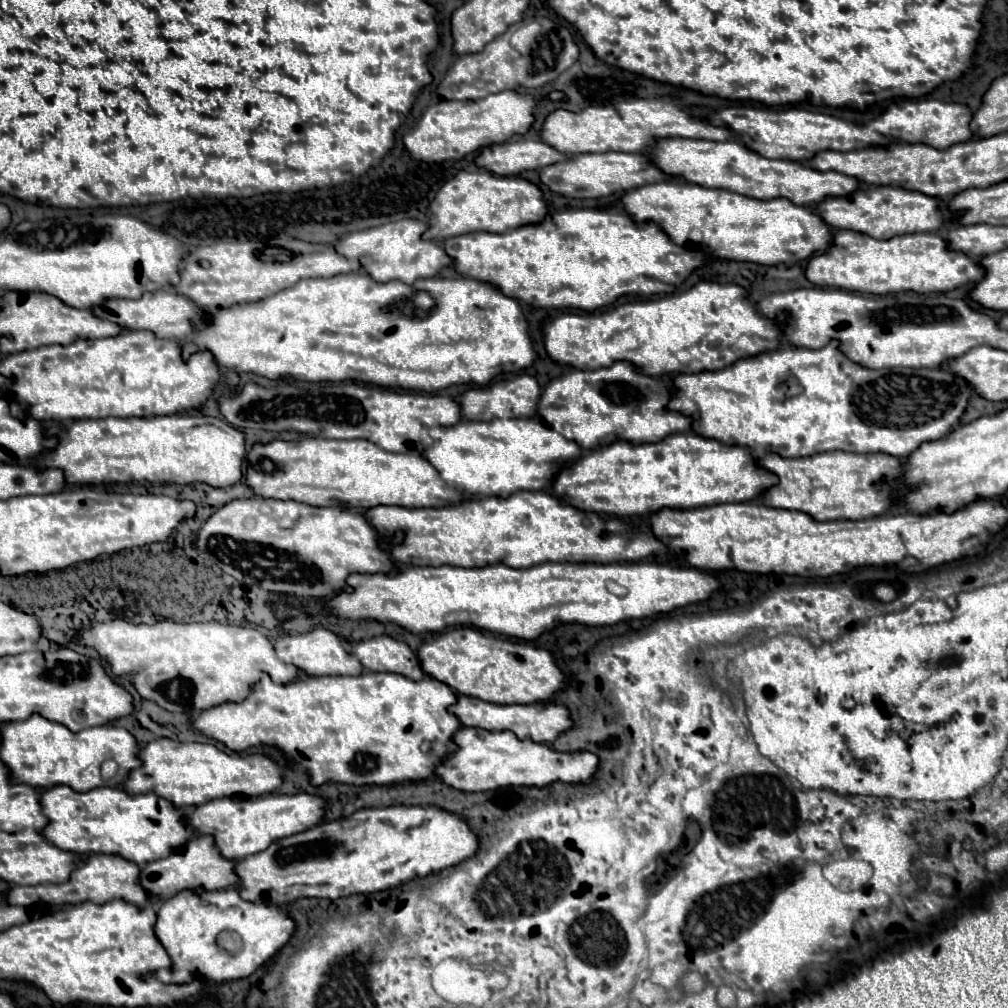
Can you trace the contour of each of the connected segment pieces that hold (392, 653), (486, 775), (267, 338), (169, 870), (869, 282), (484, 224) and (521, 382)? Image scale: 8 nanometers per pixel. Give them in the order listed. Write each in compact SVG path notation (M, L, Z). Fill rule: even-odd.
M388 635L358 641L352 645L350 651L370 671L400 673L412 681L420 681L426 675L422 671L418 655L404 641L396 641Z
M462 727L454 741L458 745L458 751L452 753L448 759L444 759L436 767L436 775L450 787L460 791L492 791L500 787L546 787L556 781L562 783L590 783L596 777L596 771L600 767L600 757L590 751L574 751L574 753L560 753L554 751L546 743L536 743L532 739L518 739L512 731L486 731L478 727Z
M348 273L348 275L334 275L326 279L304 279L298 281L296 285L276 293L274 297L262 299L258 303L250 305L234 305L228 309L218 309L214 313L214 325L198 329L198 333L184 343L184 357L188 359L194 351L198 349L210 349L214 353L214 359L220 367L234 369L238 373L256 373L268 379L292 379L292 381L314 381L314 383L338 383L338 381L358 381L358 383L368 383L368 385L378 385L378 387L396 387L396 389L406 389L406 391L422 391L422 393L436 393L440 389L452 387L452 385L488 385L496 375L500 373L518 373L522 369L528 369L536 359L534 343L528 333L528 321L522 311L522 305L506 297L498 287L490 283L482 283L470 277L430 277L430 279L418 279L414 285L406 285L402 281L388 281L388 283L378 283L374 281L368 273ZM420 291L426 291L432 299L434 305L426 311L420 305L414 303L416 295Z
M198 835L188 843L188 851L172 853L170 857L152 861L142 869L142 885L154 899L162 899L162 897L168 899L182 889L202 889L202 887L208 891L226 889L238 885L238 881L240 877L236 873L236 861L226 859L220 853L212 835Z
M836 231L832 247L822 255L812 257L806 269L806 277L814 285L872 295L898 291L946 293L966 283L978 283L984 273L978 259L948 249L946 239L938 233L898 235L888 241L878 241L856 231Z
M460 171L454 179L450 179L438 191L436 199L430 203L430 229L426 237L432 241L444 241L454 235L474 233L474 231L490 231L504 233L524 225L542 223L548 215L550 205L542 197L542 189L528 179L522 177L498 177L488 171Z
M516 375L512 379L490 383L482 389L472 389L460 395L456 401L462 405L462 417L468 421L492 421L492 419L512 419L512 417L534 417L540 399L540 385L530 375Z

